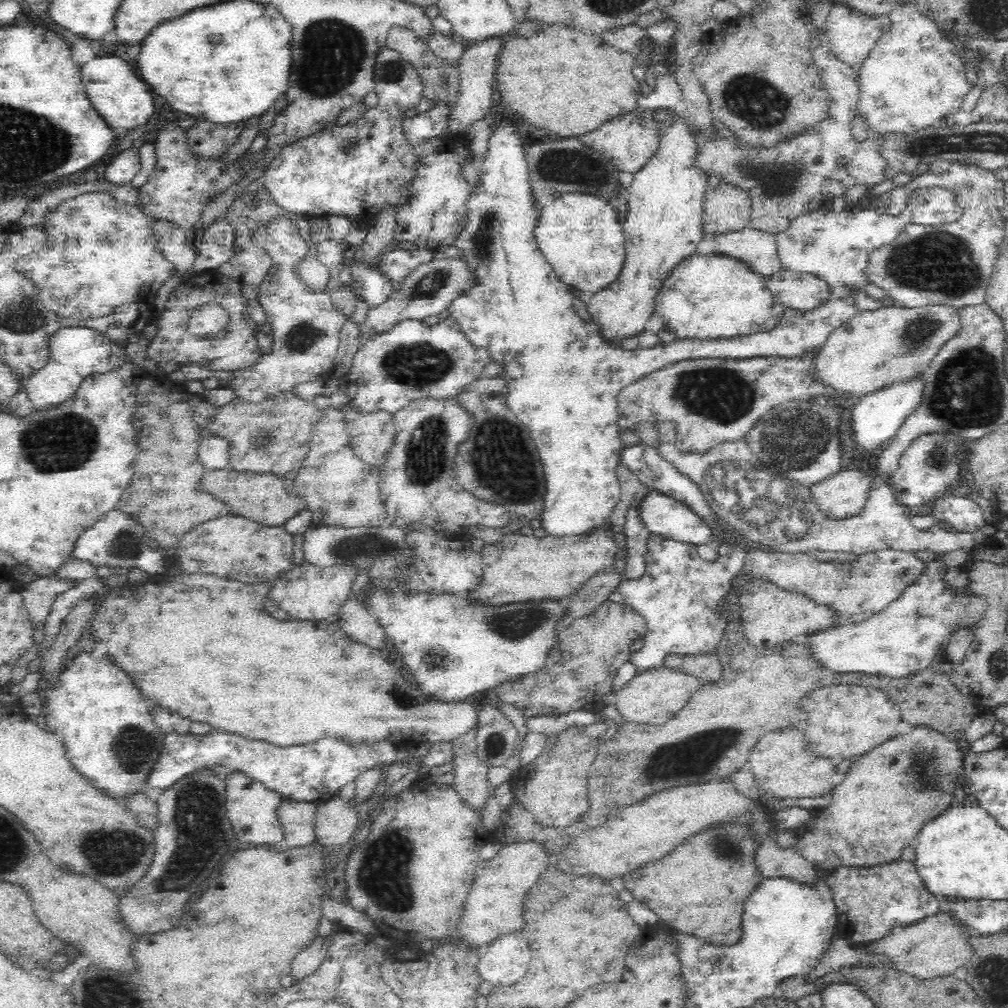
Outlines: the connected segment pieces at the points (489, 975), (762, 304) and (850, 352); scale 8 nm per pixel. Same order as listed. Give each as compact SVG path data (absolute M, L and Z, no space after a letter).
M503 934L490 942L485 953L476 961L475 969L481 980L490 984L513 984L526 972L528 962L528 942L516 934Z
M698 252L689 256L686 260L680 262L678 266L675 266L670 273L670 276L663 282L662 288L656 297L655 312L658 316L664 319L664 323L668 323L669 326L676 332L678 338L700 338L700 339L726 339L734 337L746 337L747 335L756 334L756 332L770 332L780 320L782 320L783 312L785 307L782 303L777 302L774 295L768 290L766 276L757 273L752 270L748 264L744 261L739 261L738 259L726 256L717 255L715 252L709 255L703 255Z
M886 304L877 310L857 310L852 318L829 334L823 345L824 351L816 362L816 373L831 386L850 392L853 398L864 397L886 384L898 382L898 379L926 373L937 353L960 333L961 327L960 311L954 305L929 304L906 308Z

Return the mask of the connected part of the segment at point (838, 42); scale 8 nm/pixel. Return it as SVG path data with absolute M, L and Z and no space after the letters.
M836 2L835 5L832 4L824 27L836 57L846 63L848 67L857 70L862 66L862 62L868 58L870 51L878 44L878 41L889 30L890 26L891 21L888 14L886 16L863 14L849 5Z

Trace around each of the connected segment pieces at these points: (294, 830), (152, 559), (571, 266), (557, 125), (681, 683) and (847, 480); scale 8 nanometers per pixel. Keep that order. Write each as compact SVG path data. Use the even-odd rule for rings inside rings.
M286 800L279 809L279 820L284 830L284 841L275 852L290 852L294 848L317 842L315 816L318 803Z
M118 508L104 513L78 540L74 550L74 557L86 558L94 565L120 566L129 569L138 565L150 575L160 575L167 572L166 559L160 552L150 549L144 543L145 530L140 521L134 520L126 511Z
M585 192L556 194L540 206L533 235L558 278L570 287L594 294L615 281L622 270L623 230L607 198Z
M558 23L548 24L545 31L541 31L538 35L532 36L532 38L522 38L519 36L511 37L502 42L502 48L500 49L498 62L495 68L495 80L497 81L497 88L502 96L502 107L512 108L514 115L512 118L518 120L520 123L530 122L535 126L541 126L541 128L548 128L556 138L570 138L582 136L584 134L591 134L597 132L601 127L604 127L606 122L611 121L616 117L632 116L635 108L637 107L637 100L644 94L643 82L638 81L638 78L634 76L632 71L633 65L636 61L634 55L630 51L614 48L612 44L606 44L602 38L598 38L600 34L582 34L578 32L578 28L574 26L562 26Z
M667 666L662 670L639 672L610 698L611 703L626 721L659 725L674 718L675 714L702 685L703 682L696 677L690 676L686 672L670 669Z
M848 469L810 487L812 498L826 518L842 520L864 506L871 472Z

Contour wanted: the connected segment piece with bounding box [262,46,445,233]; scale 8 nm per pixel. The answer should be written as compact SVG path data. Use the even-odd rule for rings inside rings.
M384 48L380 51L374 70L375 93L378 103L367 107L356 121L356 136L348 132L348 124L332 125L316 134L297 138L280 148L278 154L267 162L262 178L264 188L269 190L275 203L282 208L305 217L328 218L340 216L357 223L368 232L380 214L397 213L400 208L410 202L412 186L418 174L418 160L436 150L445 138L428 139L420 147L412 145L404 133L404 120L408 118L408 110L414 110L424 98L424 83L420 79L420 71L412 63L400 58L400 54Z

